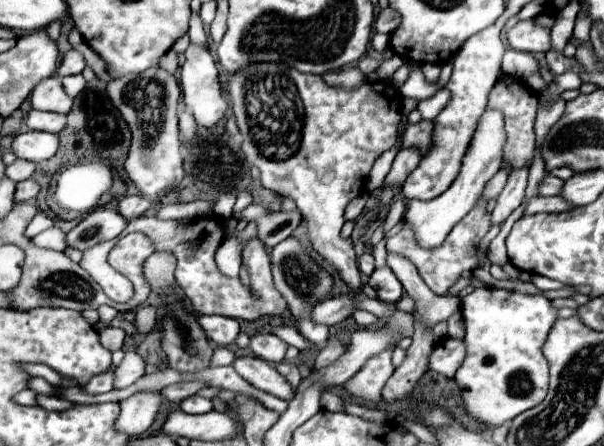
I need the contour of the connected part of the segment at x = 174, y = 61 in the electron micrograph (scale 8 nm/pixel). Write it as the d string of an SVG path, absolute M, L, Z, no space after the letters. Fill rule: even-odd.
M169 49L161 59L159 59L159 67L163 67L165 71L169 71L171 75L177 71L177 67L179 67L179 55L173 51L173 49Z

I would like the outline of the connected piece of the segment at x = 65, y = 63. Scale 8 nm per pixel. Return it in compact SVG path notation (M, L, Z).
M71 49L71 51L67 51L67 53L63 55L57 73L59 73L61 77L65 77L65 75L75 75L75 73L81 73L81 71L85 69L85 65L87 65L87 63L85 63L85 57L83 57L79 51Z

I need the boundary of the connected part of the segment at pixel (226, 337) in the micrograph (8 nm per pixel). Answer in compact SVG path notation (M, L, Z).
M201 315L199 325L205 329L207 339L217 347L227 347L235 343L239 335L239 323L223 315Z

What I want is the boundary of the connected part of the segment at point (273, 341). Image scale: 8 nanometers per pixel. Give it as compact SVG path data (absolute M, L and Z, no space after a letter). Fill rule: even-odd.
M253 335L249 343L249 349L255 353L255 357L261 357L267 363L281 363L287 347L289 345L275 335Z

